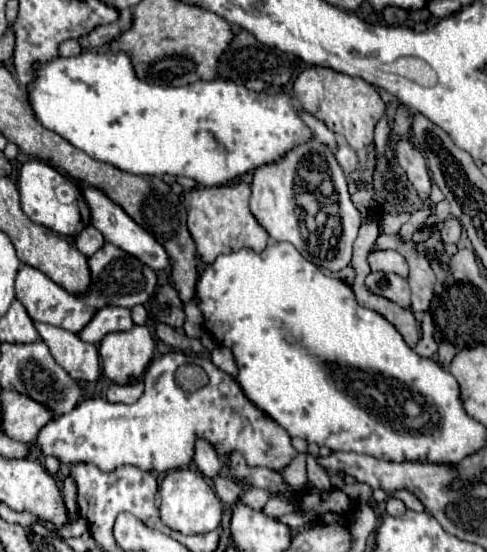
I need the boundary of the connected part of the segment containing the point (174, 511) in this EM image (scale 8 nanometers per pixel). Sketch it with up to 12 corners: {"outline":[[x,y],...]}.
{"outline":[[196,469],[168,471],[160,517],[184,535],[220,525],[222,503]]}

